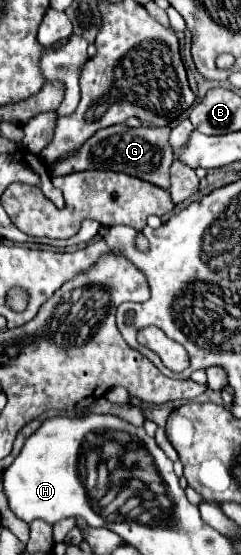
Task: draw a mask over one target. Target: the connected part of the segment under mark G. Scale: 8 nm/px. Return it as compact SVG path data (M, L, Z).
M112 125L106 129L100 129L94 137L90 137L78 155L74 155L70 161L52 163L50 173L52 175L68 175L74 171L86 171L86 169L108 169L108 171L120 171L132 177L138 177L142 181L154 183L162 189L170 187L170 175L168 169L172 165L172 147L168 143L170 127L138 127L130 129L126 125Z

